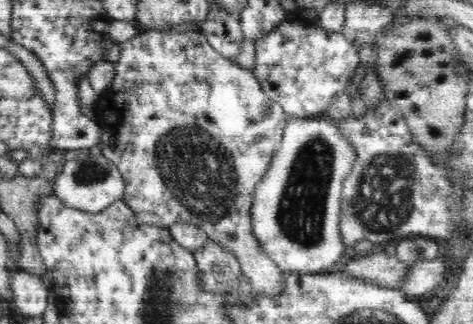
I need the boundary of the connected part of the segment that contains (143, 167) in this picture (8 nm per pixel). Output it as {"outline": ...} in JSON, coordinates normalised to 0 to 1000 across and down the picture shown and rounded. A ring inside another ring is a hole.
{"outline":[[[427,96],[298,99],[285,108],[281,120],[273,120],[273,127],[264,127],[264,133],[254,139],[252,185],[239,198],[243,204],[241,262],[222,284],[209,287],[211,306],[201,309],[201,324],[197,324],[190,355],[209,389],[209,398],[214,398],[209,444],[214,444],[216,478],[243,503],[256,531],[256,543],[264,552],[260,623],[281,648],[281,664],[294,688],[355,707],[374,682],[383,682],[421,701],[442,728],[444,744],[459,747],[476,772],[488,775],[501,790],[514,855],[524,861],[526,883],[539,892],[541,904],[567,910],[573,923],[590,917],[603,898],[598,833],[584,812],[577,812],[577,802],[562,787],[539,728],[535,728],[529,651],[541,577],[569,522],[577,478],[592,451],[594,423],[600,414],[611,358],[584,312],[569,306],[560,293],[533,219],[510,207],[467,170],[461,157],[455,157]]]}

